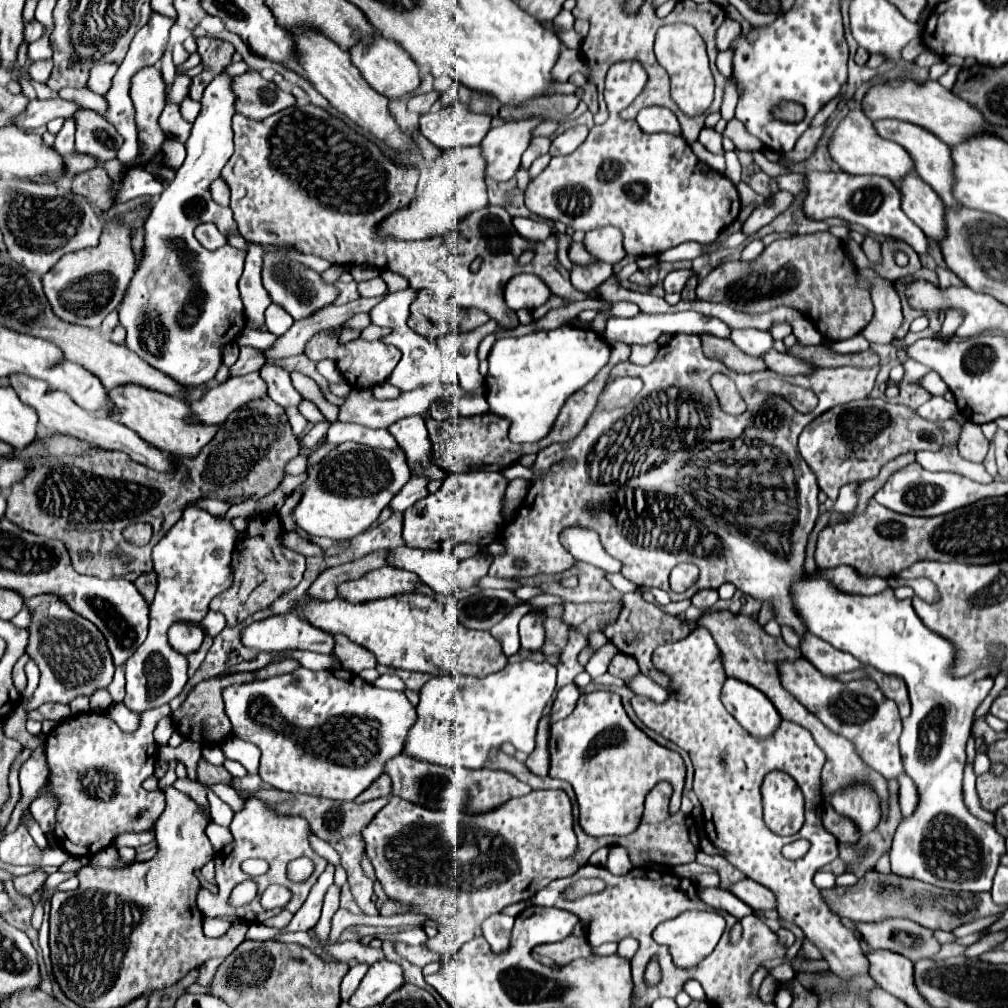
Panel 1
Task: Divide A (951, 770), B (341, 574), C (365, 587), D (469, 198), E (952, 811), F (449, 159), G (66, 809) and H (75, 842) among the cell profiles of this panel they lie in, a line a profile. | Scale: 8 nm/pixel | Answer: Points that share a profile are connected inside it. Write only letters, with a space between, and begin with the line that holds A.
A E
B
C
D F
G H

